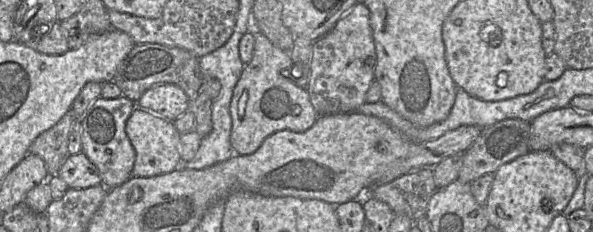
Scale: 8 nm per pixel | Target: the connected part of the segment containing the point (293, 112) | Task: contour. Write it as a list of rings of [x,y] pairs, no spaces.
[[[253,25],[249,31],[254,35],[255,44],[251,61],[242,70],[236,83],[230,102],[230,116],[232,121],[230,143],[238,155],[254,153],[270,135],[281,130],[304,132],[308,130],[318,118],[308,94],[308,91],[299,87],[293,81],[290,72],[292,65],[290,53],[274,46],[271,41]]]

